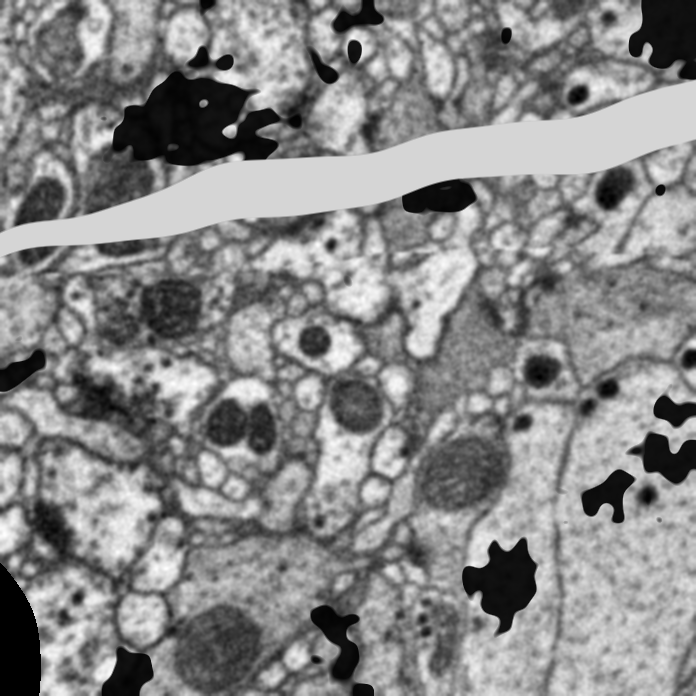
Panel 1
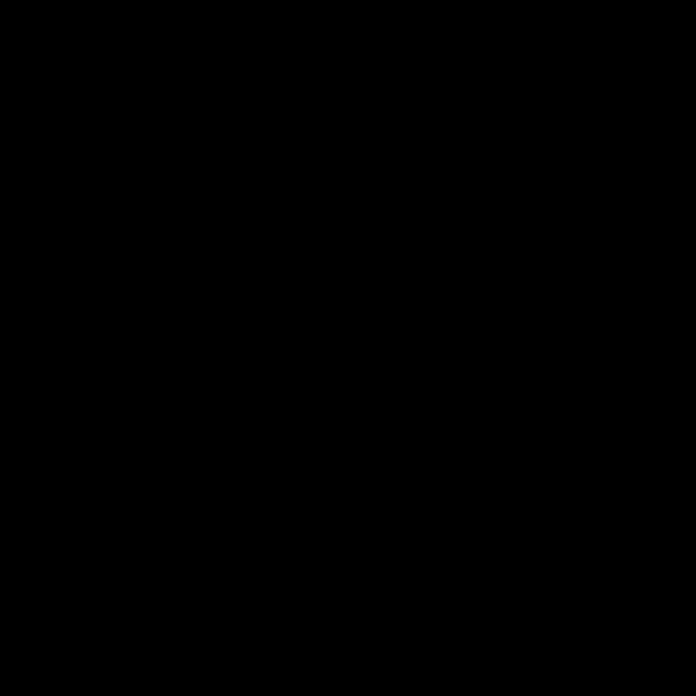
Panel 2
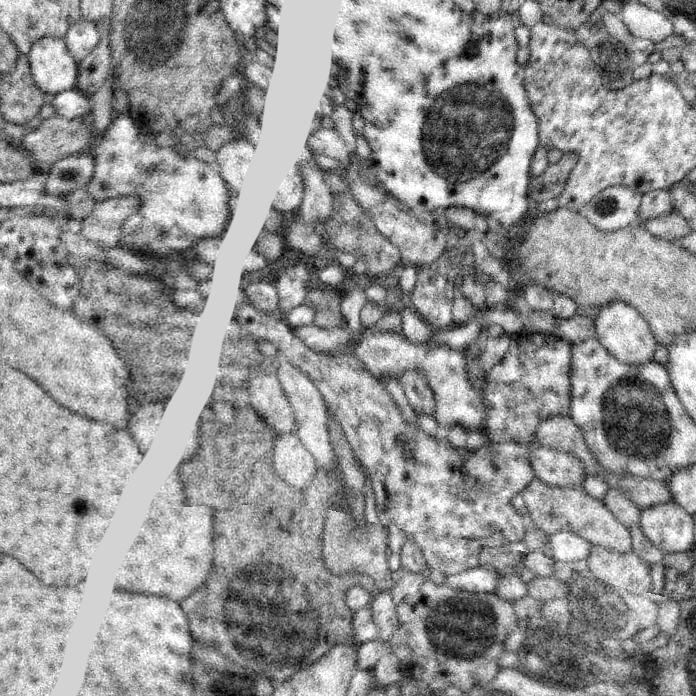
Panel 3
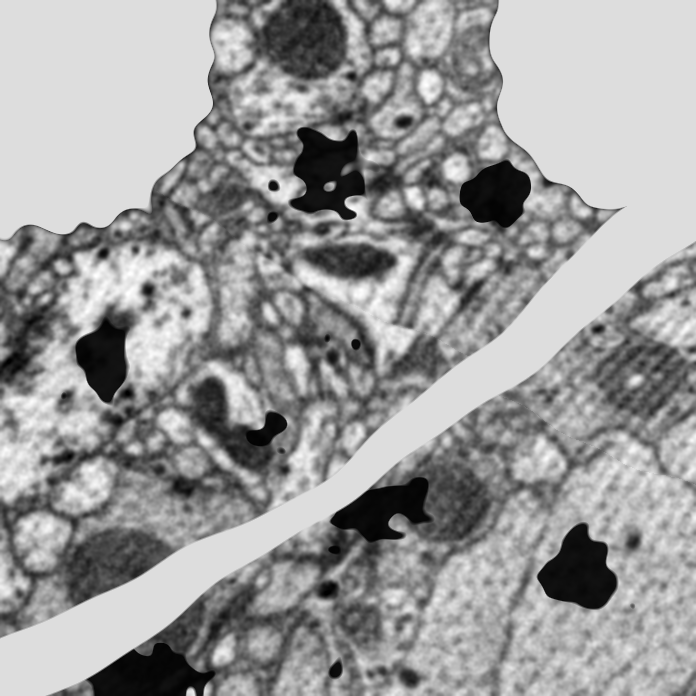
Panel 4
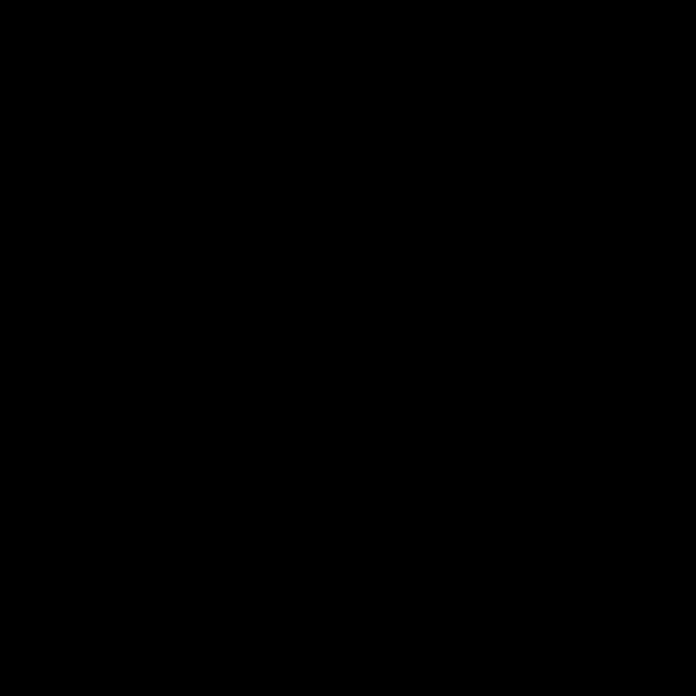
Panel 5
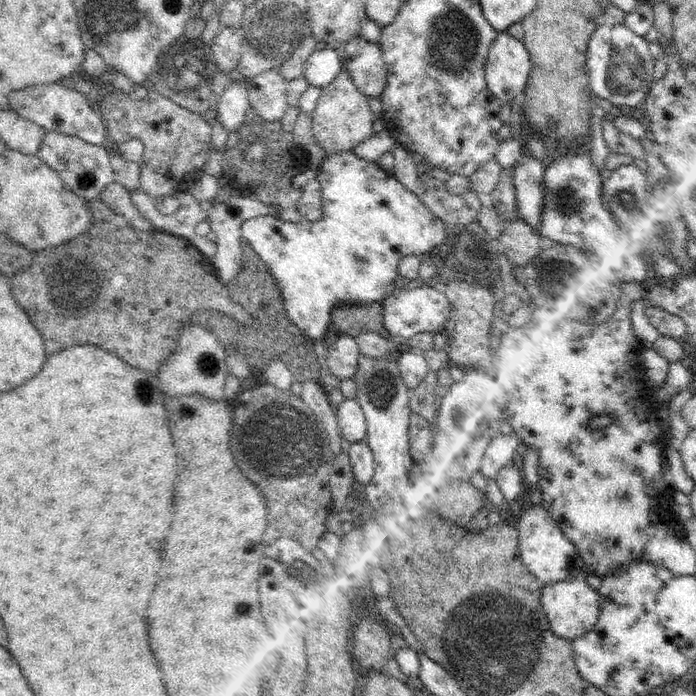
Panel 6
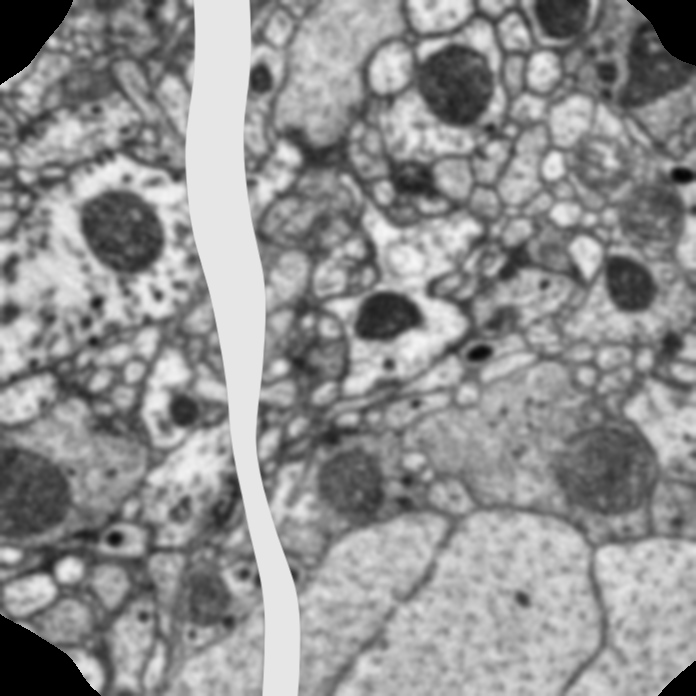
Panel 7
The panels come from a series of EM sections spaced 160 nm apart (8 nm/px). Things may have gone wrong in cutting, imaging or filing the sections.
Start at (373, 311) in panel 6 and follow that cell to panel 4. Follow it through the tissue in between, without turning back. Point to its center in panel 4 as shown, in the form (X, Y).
(322, 320)

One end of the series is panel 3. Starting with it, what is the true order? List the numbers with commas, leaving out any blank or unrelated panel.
3, 7, 4, 6, 1

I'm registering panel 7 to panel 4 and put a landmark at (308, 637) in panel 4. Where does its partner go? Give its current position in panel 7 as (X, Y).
(157, 587)

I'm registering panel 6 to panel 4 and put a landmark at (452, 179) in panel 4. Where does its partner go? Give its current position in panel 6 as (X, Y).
(258, 164)

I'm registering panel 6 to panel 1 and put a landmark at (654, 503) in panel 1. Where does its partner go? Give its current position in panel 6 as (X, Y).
(62, 486)

